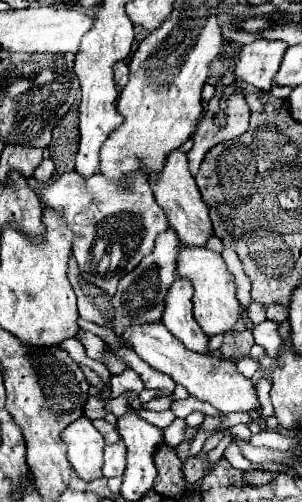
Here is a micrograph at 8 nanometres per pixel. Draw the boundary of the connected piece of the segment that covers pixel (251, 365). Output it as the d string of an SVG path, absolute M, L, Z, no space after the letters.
M245 357L245 358L242 358L241 360L237 360L235 364L239 372L241 372L241 374L243 374L246 378L249 378L249 379L252 378L252 376L259 368L258 361L251 357Z

